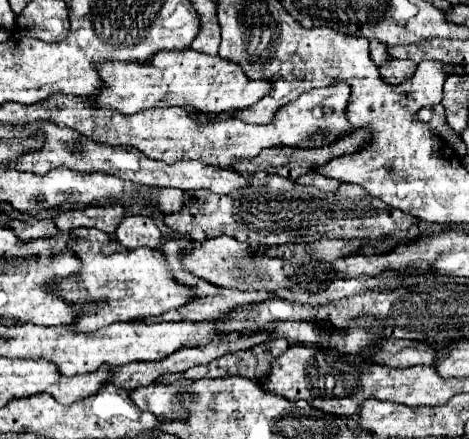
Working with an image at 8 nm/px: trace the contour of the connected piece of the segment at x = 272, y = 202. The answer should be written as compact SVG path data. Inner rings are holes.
M254 174L252 178L254 182L250 182L250 186L242 190L242 194L214 194L210 190L186 192L186 206L182 206L178 214L168 214L164 222L168 224L168 228L188 236L194 242L204 242L206 238L226 234L226 236L236 238L238 242L262 244L262 246L282 246L290 242L308 244L320 238L382 238L396 230L408 230L410 226L418 224L418 218L404 214L392 206L386 206L382 200L366 194L362 186L342 184L334 192L324 192L324 190L318 190L316 186L296 184L294 180L282 178L278 174L266 174L264 178Z

